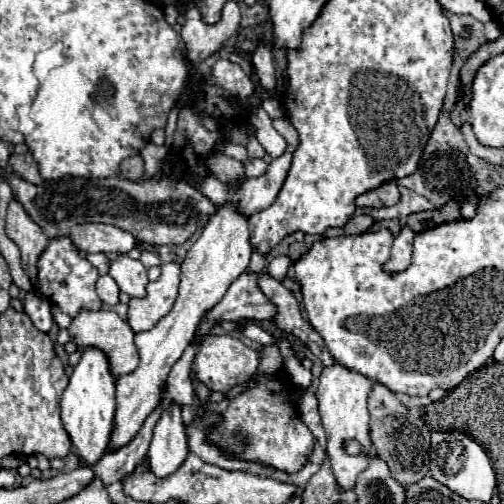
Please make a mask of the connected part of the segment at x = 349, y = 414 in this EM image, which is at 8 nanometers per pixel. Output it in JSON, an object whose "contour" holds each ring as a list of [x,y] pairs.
{"contour":[[[330,365],[324,367],[320,375],[320,387],[318,387],[318,409],[322,417],[322,425],[328,435],[328,455],[330,463],[334,467],[334,475],[338,479],[338,485],[348,491],[354,487],[356,477],[362,469],[366,469],[366,457],[350,457],[344,451],[344,441],[346,439],[358,439],[364,447],[366,453],[374,453],[374,445],[370,441],[370,415],[368,415],[368,395],[372,391],[372,381],[356,371],[348,371],[344,365]]]}

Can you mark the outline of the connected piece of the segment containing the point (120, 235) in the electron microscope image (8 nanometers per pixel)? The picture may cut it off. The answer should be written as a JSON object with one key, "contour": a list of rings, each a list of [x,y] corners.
{"contour":[[[104,223],[76,225],[70,231],[70,239],[86,253],[128,253],[136,245],[130,233]]]}

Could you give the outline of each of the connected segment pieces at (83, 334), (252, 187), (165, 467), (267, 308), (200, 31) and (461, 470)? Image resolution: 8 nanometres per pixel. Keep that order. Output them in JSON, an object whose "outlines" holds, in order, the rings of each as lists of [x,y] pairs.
{"outlines":[[[[80,309],[80,313],[76,317],[72,317],[68,331],[70,331],[70,337],[72,337],[70,341],[76,345],[78,351],[84,351],[88,347],[100,349],[108,357],[110,373],[114,377],[126,375],[126,373],[134,371],[134,367],[138,365],[138,351],[134,347],[134,333],[130,331],[130,325],[124,319],[120,319],[114,311]]],[[[292,143],[286,155],[274,159],[264,175],[246,179],[246,183],[242,183],[242,191],[238,191],[238,203],[242,203],[242,211],[246,211],[246,215],[262,211],[274,203],[282,183],[286,181],[294,147],[296,145]]],[[[172,405],[162,413],[162,419],[154,427],[154,437],[148,451],[150,471],[164,479],[180,469],[188,457],[186,433],[180,417],[180,407]]],[[[253,250],[250,265],[246,267],[246,271],[228,287],[228,291],[226,291],[226,295],[222,297],[222,301],[208,311],[206,319],[202,319],[196,335],[206,335],[206,333],[210,331],[210,327],[212,327],[214,323],[218,323],[218,321],[246,321],[246,319],[250,319],[250,321],[270,319],[270,321],[272,321],[272,319],[278,315],[276,305],[262,293],[262,289],[260,289],[260,285],[258,285],[258,277],[260,277],[260,271],[264,269],[264,265],[266,265],[266,257]]],[[[228,1],[222,9],[222,19],[214,25],[206,25],[200,19],[196,7],[186,9],[186,23],[182,27],[182,39],[186,43],[186,55],[192,65],[200,65],[210,55],[218,53],[220,47],[240,29],[240,9],[236,3]]],[[[434,431],[432,433],[432,451],[430,451],[430,475],[450,487],[454,493],[464,499],[490,501],[492,489],[496,487],[496,473],[488,453],[466,433],[462,431]]]]}

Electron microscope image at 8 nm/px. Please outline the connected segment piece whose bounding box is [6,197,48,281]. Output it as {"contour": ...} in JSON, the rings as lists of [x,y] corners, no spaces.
{"contour":[[[14,197],[8,205],[8,215],[6,215],[6,235],[20,247],[22,253],[22,265],[24,271],[30,275],[34,281],[36,275],[36,259],[38,255],[46,249],[48,237],[42,231],[40,225],[36,225],[22,203]]]}

